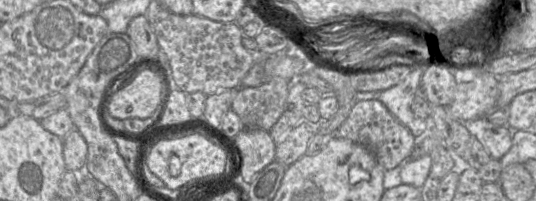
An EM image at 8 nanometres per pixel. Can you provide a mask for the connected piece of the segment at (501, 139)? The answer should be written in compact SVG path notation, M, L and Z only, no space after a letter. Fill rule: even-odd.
M480 117L477 119L474 119L472 121L466 121L464 122L464 126L466 129L470 132L470 134L478 139L482 145L485 147L489 155L491 156L492 159L495 160L500 160L511 148L512 146L512 131L519 131L519 130L511 130L507 125L505 126L496 126L491 124L486 120L485 117Z

